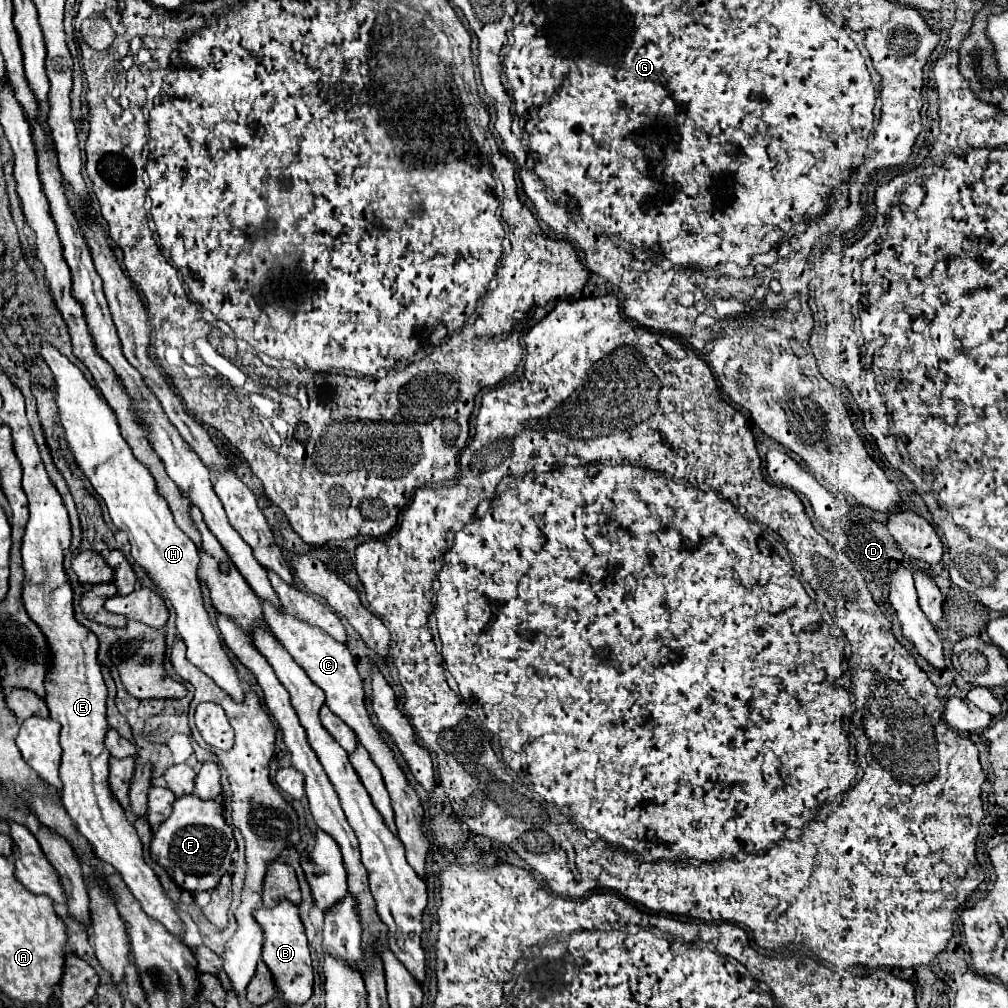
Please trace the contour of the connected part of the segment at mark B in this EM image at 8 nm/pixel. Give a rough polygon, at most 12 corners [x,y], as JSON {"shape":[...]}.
{"shape":[[290,900],[256,908],[262,960],[286,1004],[312,996],[314,970]]}

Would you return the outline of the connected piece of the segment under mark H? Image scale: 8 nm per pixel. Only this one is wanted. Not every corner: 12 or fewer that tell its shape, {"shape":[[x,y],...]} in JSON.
{"shape":[[40,356],[78,468],[174,608],[188,660],[242,700],[196,544],[84,374]]}

